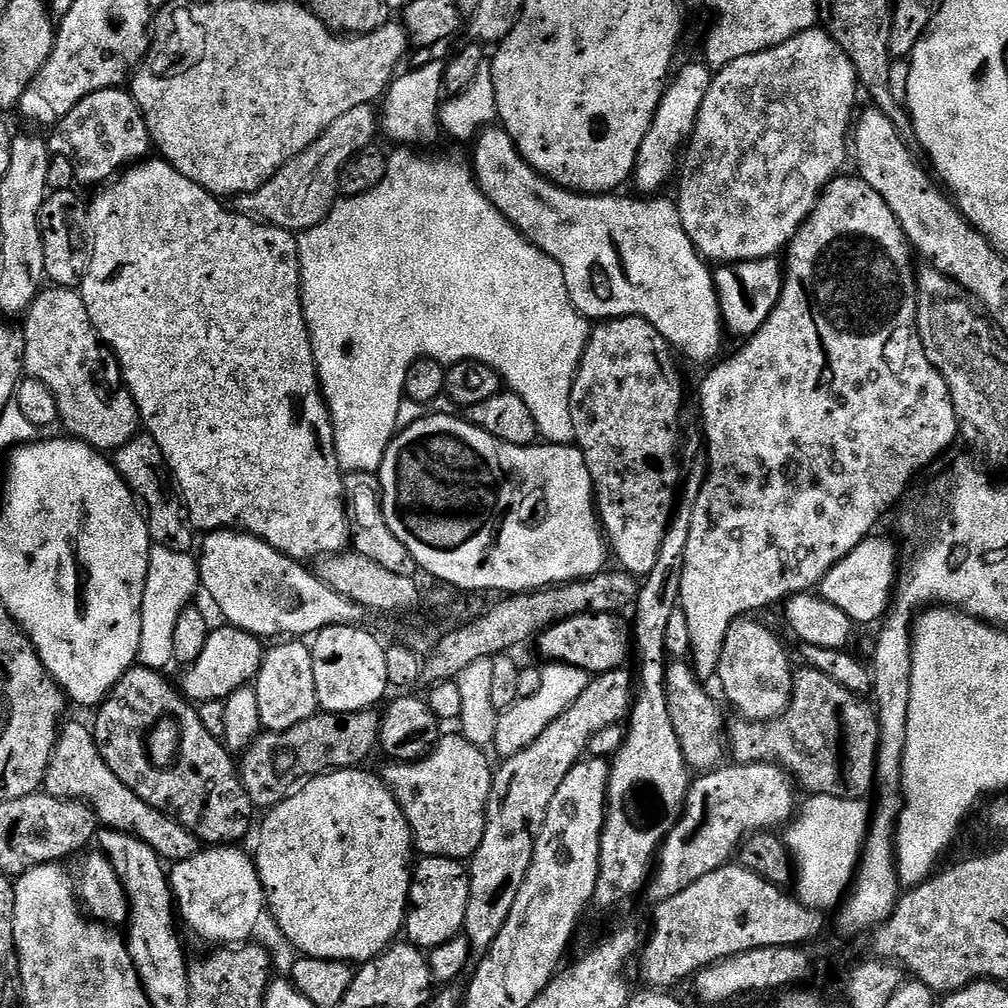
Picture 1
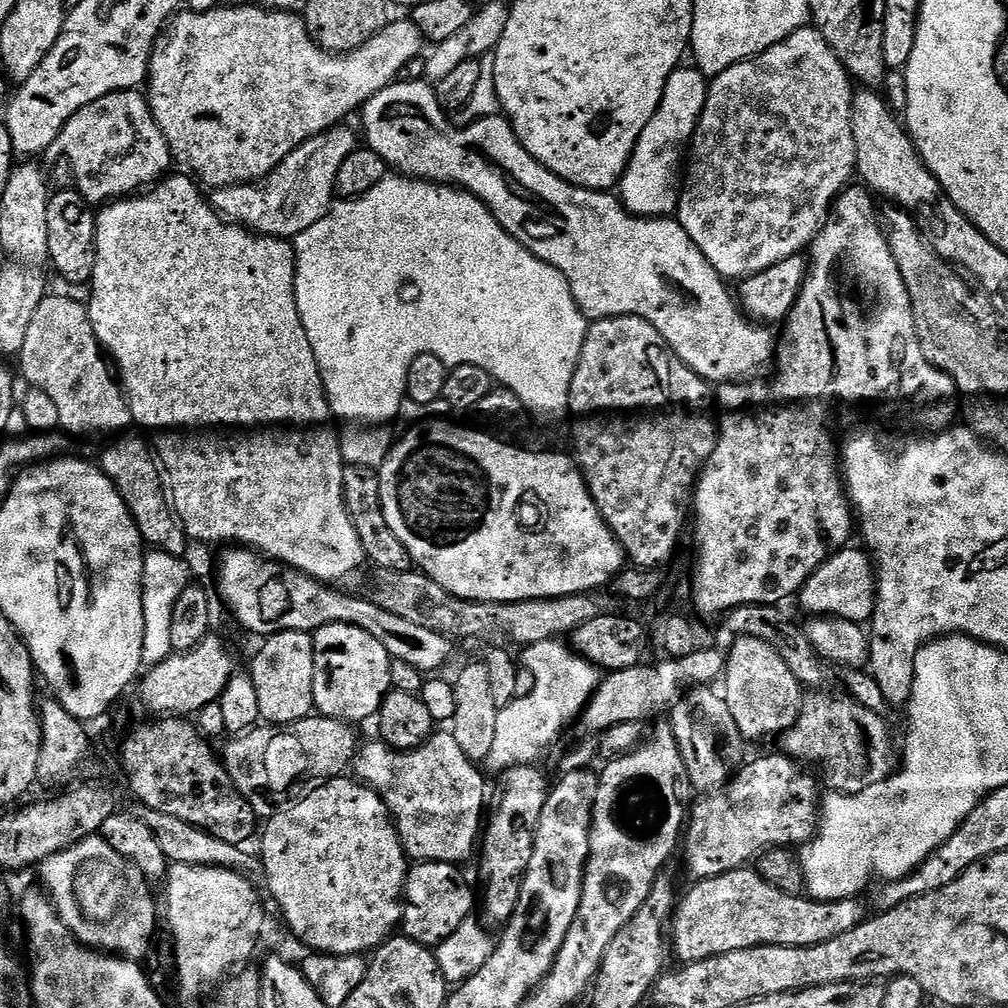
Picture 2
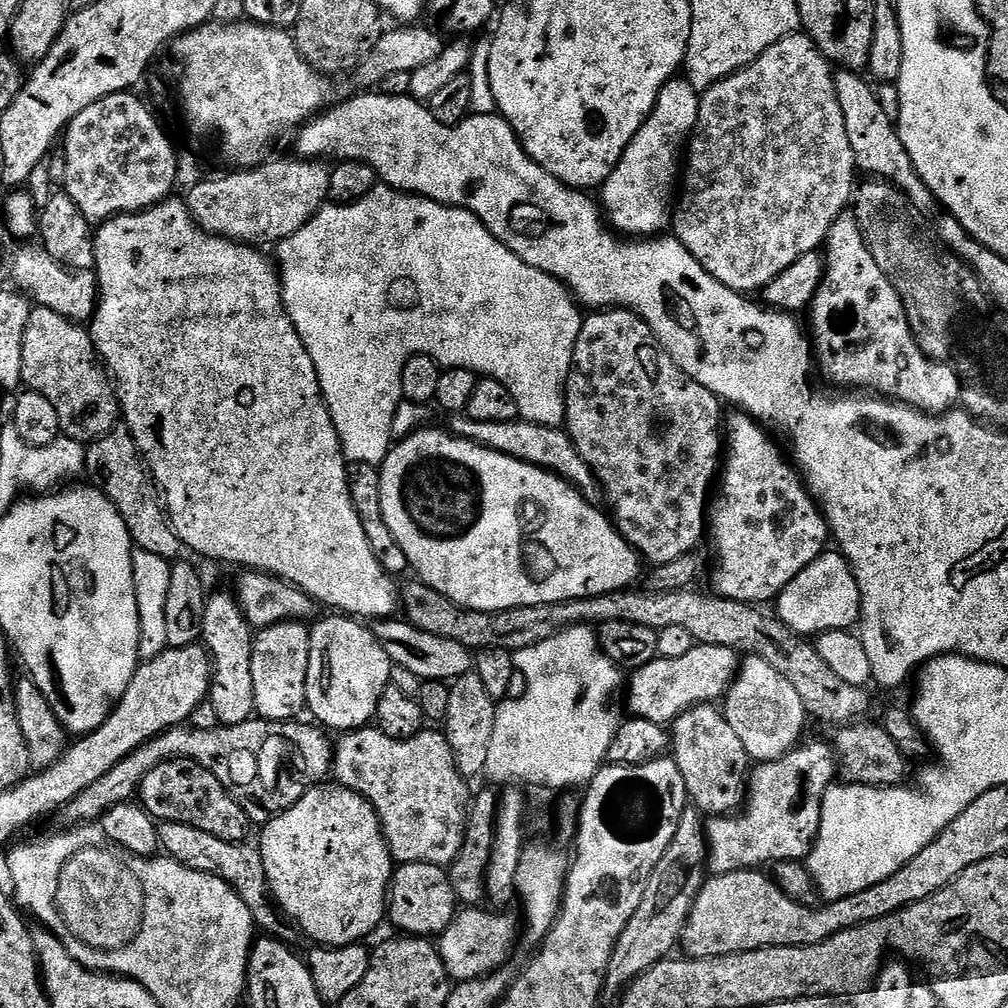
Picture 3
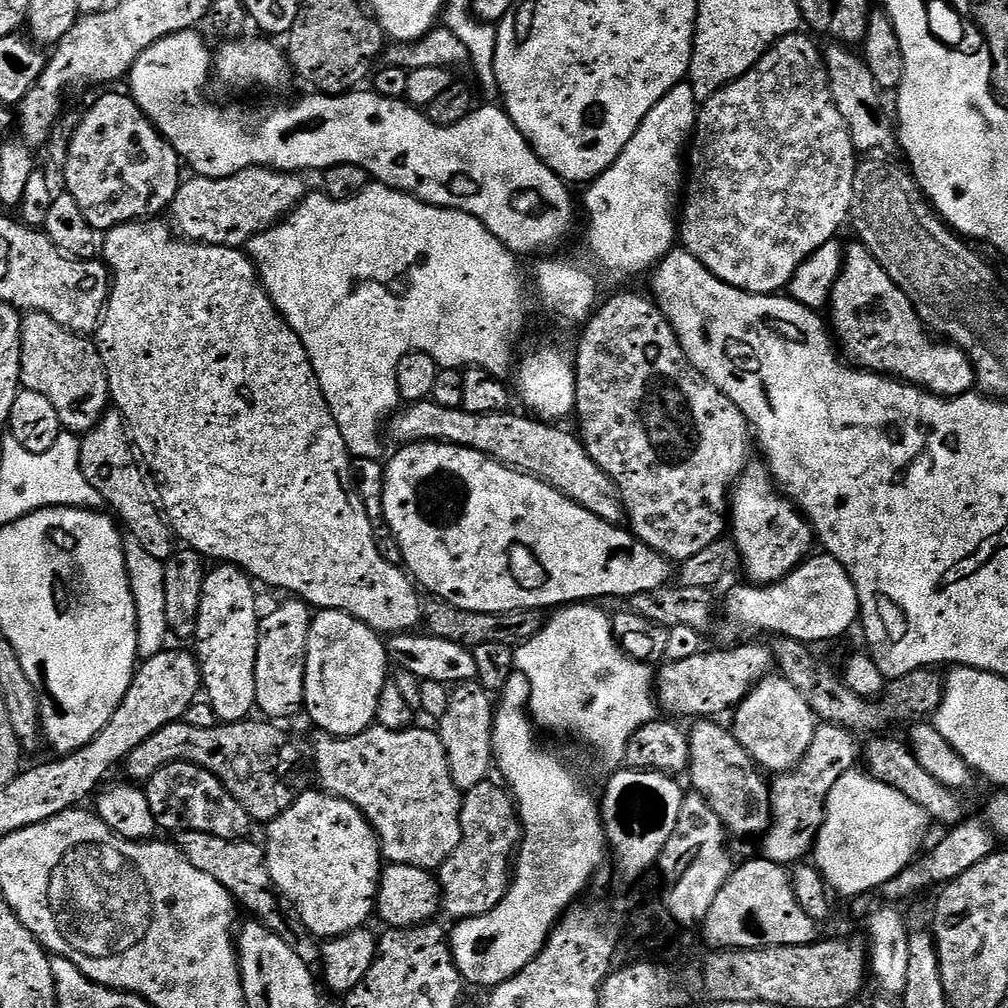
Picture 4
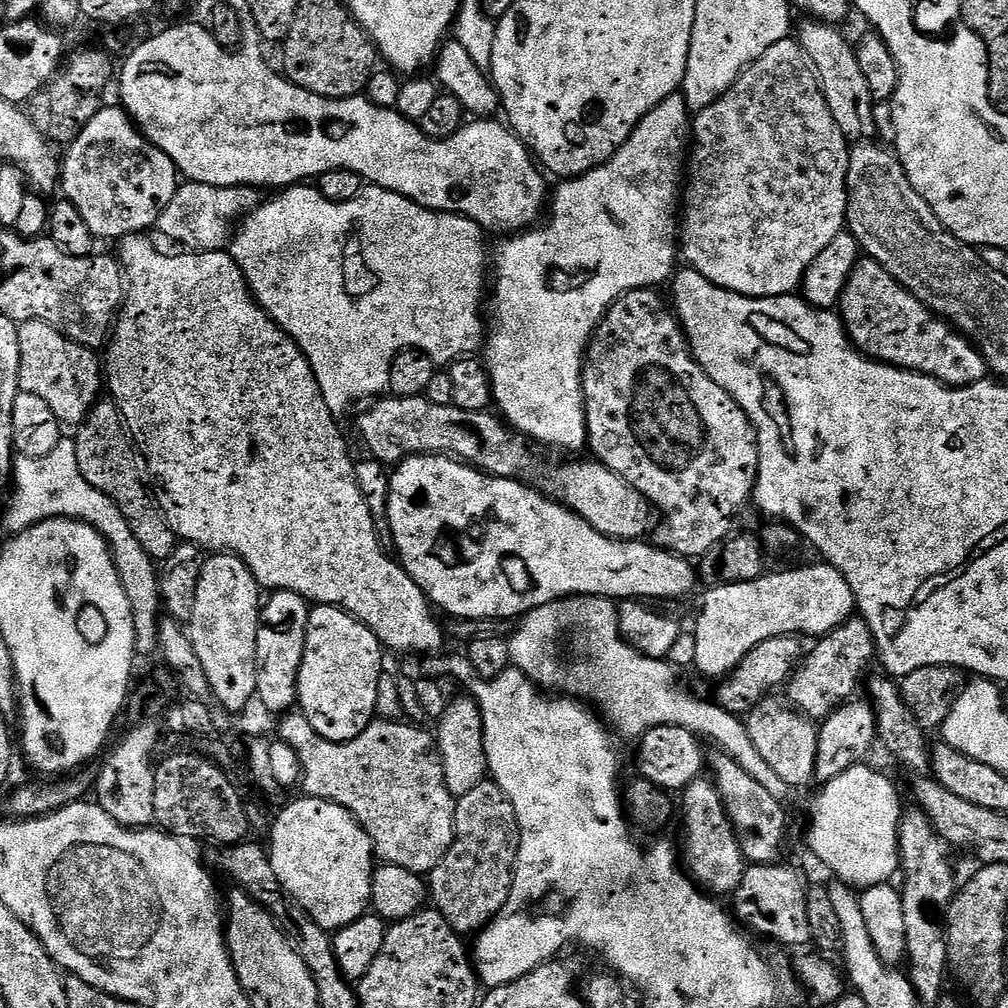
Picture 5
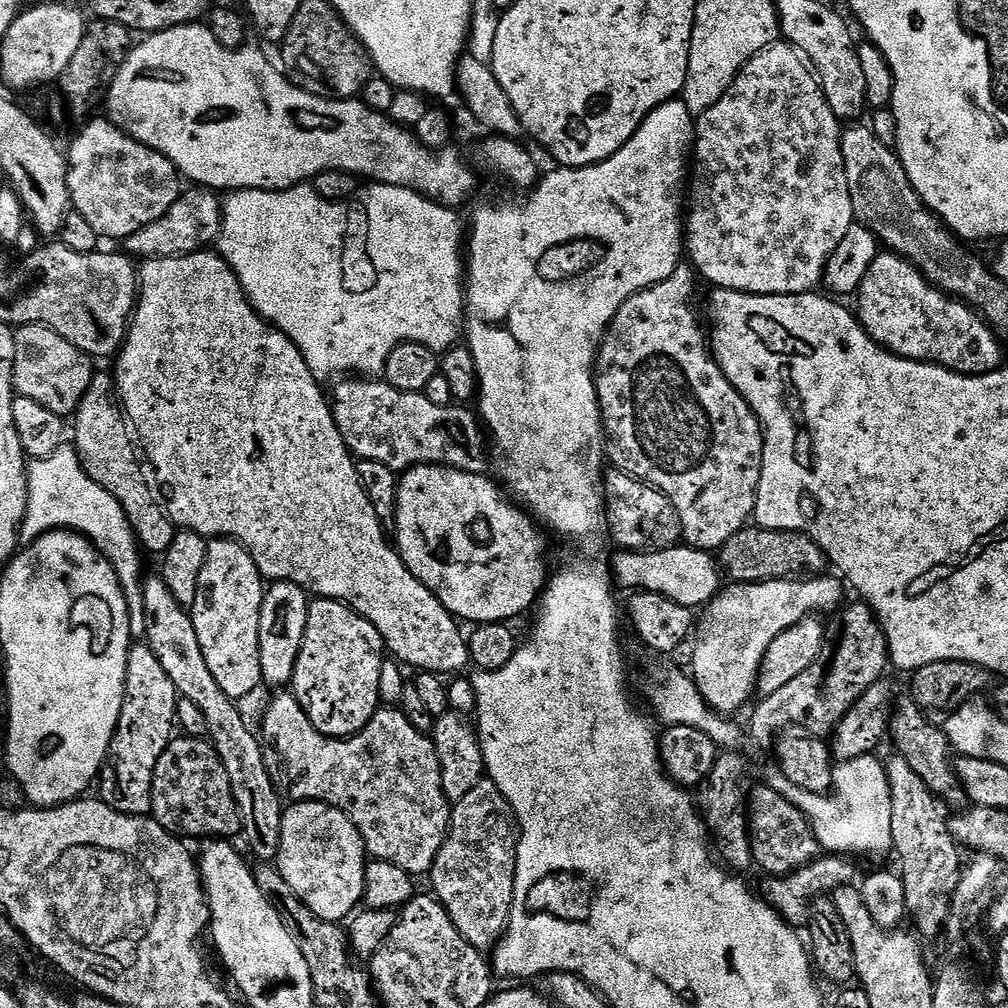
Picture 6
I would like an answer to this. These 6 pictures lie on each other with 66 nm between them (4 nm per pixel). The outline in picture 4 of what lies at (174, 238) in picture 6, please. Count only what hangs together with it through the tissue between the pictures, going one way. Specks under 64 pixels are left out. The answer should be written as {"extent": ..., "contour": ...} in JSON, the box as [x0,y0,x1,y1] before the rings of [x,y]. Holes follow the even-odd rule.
{"extent":[170,168,310,249],"contour":[[[247,168],[230,178],[206,178],[193,175],[192,180],[185,179],[176,197],[172,199],[170,213],[176,219],[175,227],[180,227],[179,235],[198,244],[213,244],[227,248],[243,249],[252,237],[267,228],[273,228],[285,216],[293,212],[304,197],[309,195],[310,188],[304,185],[305,177],[294,172],[275,172],[272,168]]]}

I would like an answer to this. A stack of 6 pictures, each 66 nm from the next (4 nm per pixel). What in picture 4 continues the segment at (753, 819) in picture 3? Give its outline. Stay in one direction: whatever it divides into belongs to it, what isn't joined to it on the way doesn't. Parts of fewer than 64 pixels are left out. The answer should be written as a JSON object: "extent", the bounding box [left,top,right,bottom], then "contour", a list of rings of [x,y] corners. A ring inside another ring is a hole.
{"extent":[762,723,862,866],"contour":[[[821,723],[804,759],[796,767],[779,773],[771,781],[772,822],[762,836],[763,859],[775,864],[795,866],[813,855],[820,827],[824,824],[824,807],[828,804],[830,790],[834,790],[834,782],[849,775],[856,760],[858,764],[861,759],[862,744],[856,740],[859,740],[857,733],[838,724]]]}

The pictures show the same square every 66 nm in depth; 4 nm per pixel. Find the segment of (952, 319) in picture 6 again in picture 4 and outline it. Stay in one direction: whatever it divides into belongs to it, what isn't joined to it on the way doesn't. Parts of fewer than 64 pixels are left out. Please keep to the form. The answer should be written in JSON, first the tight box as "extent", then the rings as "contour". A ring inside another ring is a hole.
{"extent":[830,242,977,398],"contour":[[[860,242],[855,244],[844,255],[844,269],[840,271],[830,301],[830,324],[835,339],[852,351],[851,359],[867,371],[911,382],[938,396],[951,398],[973,391],[977,387],[976,369],[965,352],[900,352],[899,320],[904,304],[906,308],[906,297],[901,285],[893,282],[871,250]]]}

